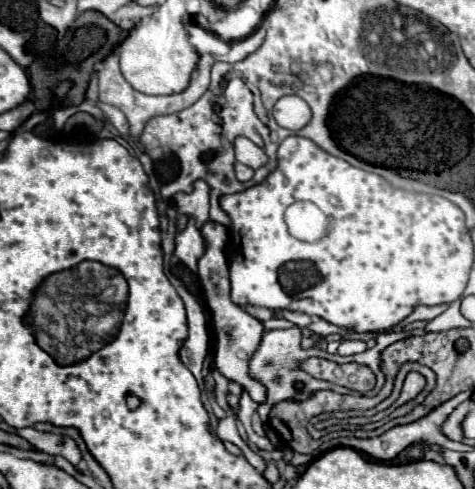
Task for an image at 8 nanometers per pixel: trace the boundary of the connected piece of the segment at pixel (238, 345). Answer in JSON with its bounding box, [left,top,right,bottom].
[199,221,267,403]

